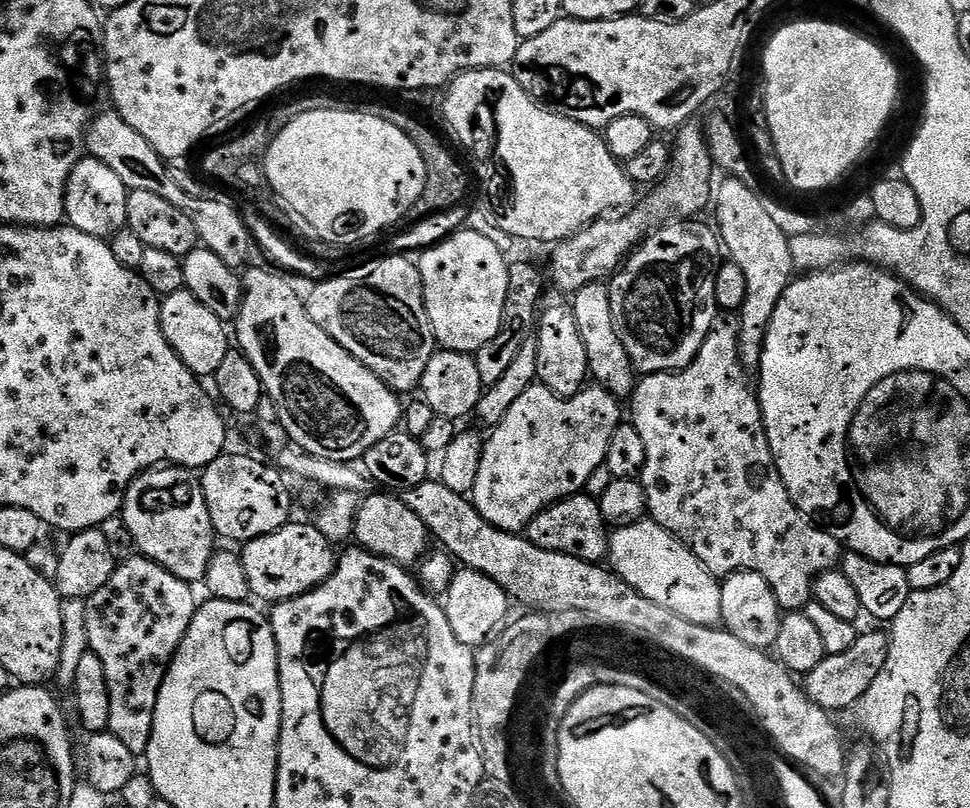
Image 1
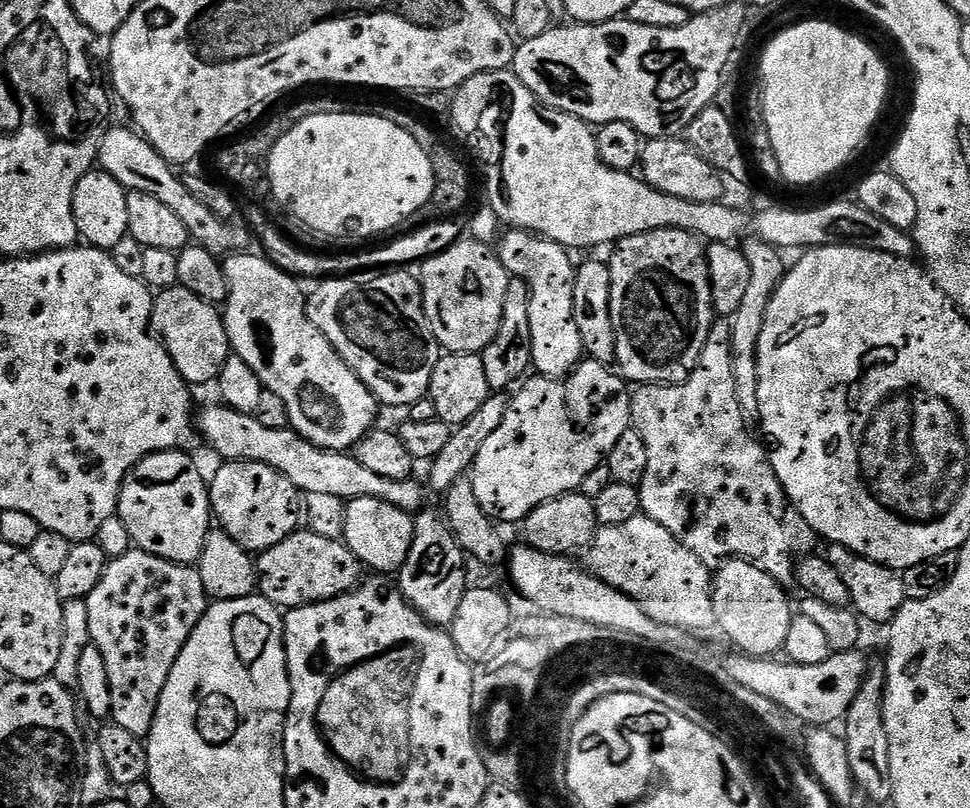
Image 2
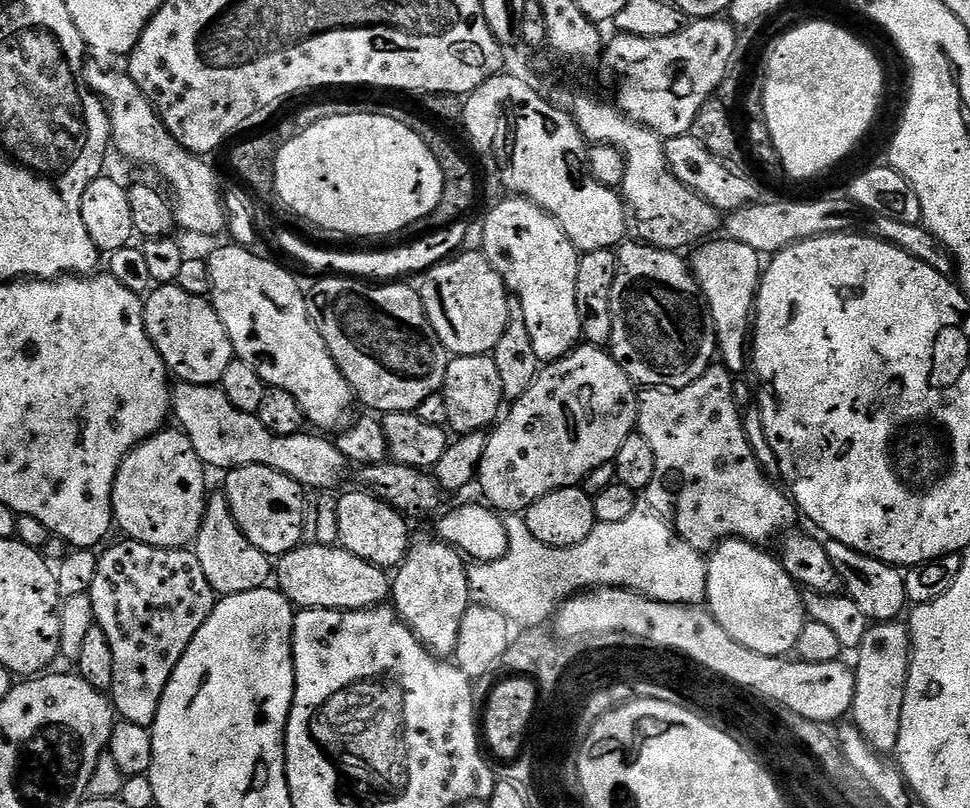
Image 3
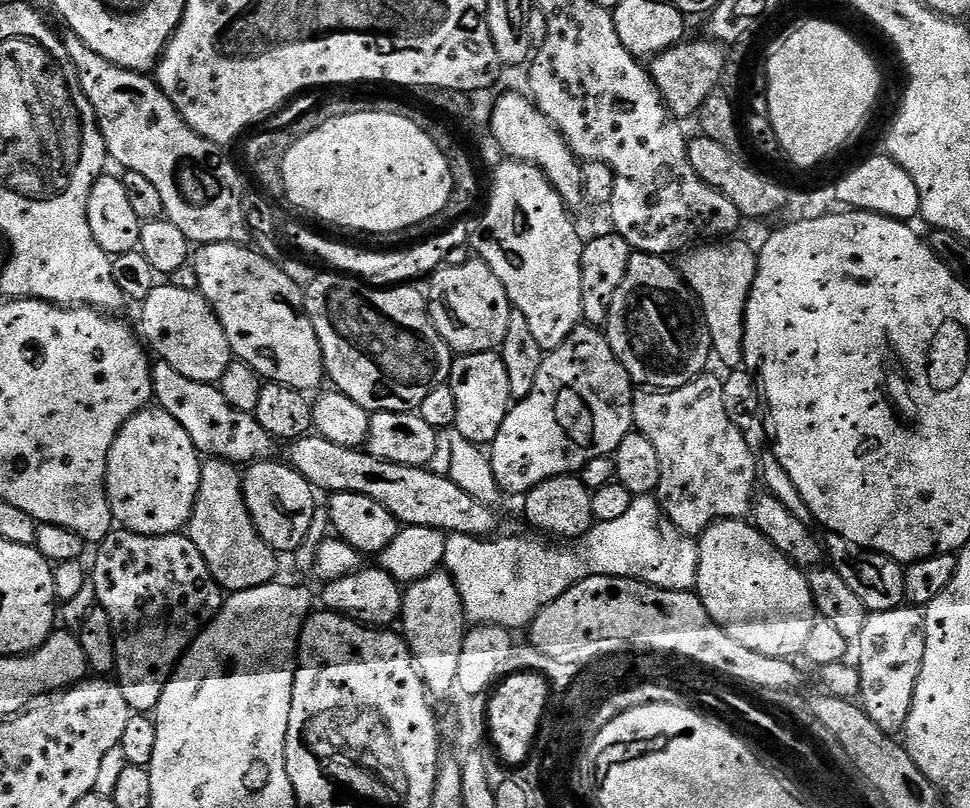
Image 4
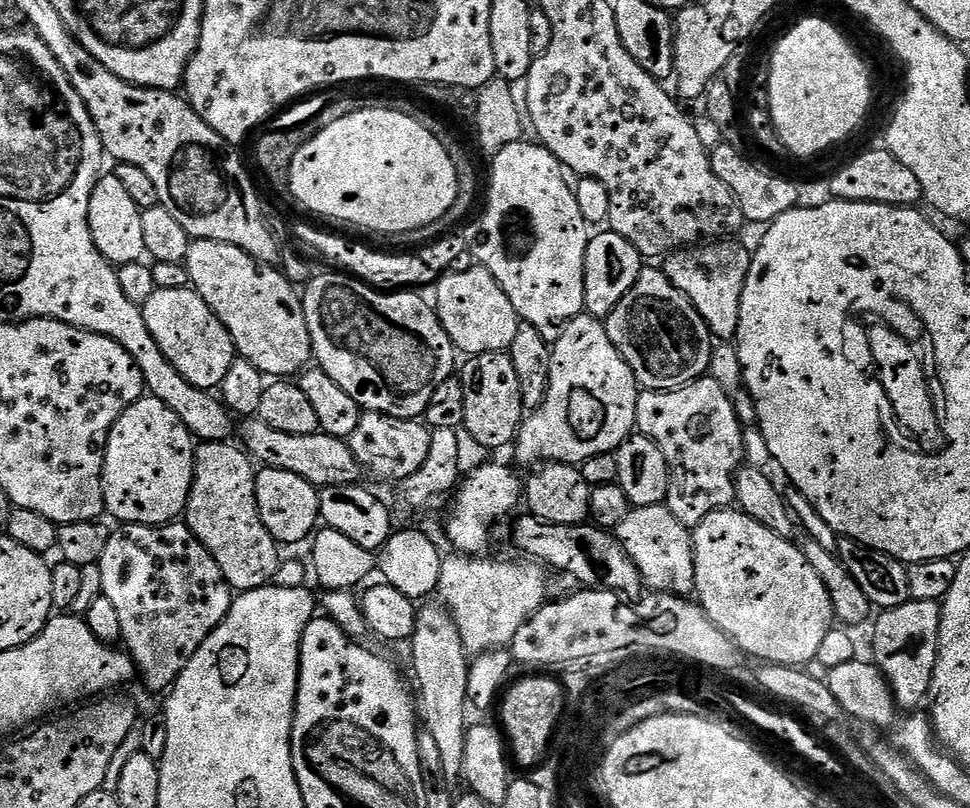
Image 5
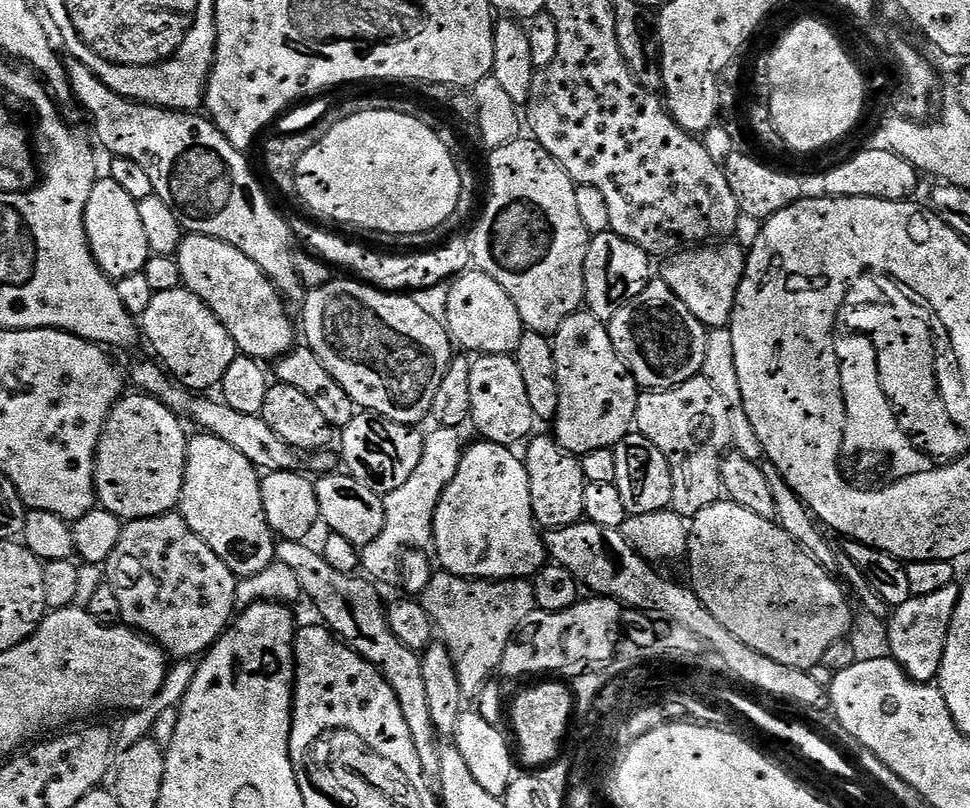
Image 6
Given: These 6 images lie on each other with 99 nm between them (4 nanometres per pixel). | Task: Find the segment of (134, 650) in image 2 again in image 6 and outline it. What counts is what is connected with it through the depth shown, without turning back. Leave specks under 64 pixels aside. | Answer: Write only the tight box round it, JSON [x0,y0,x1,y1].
[106,512,238,661]

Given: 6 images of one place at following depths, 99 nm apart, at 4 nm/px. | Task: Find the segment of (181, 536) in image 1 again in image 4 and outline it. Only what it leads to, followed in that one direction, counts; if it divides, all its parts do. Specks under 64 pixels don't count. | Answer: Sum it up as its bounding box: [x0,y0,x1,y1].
[107,406,202,536]

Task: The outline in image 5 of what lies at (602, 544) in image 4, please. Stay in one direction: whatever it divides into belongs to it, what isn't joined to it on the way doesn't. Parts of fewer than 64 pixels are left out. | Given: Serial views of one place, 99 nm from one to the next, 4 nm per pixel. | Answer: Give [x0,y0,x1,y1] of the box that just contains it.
[438,503,696,654]

